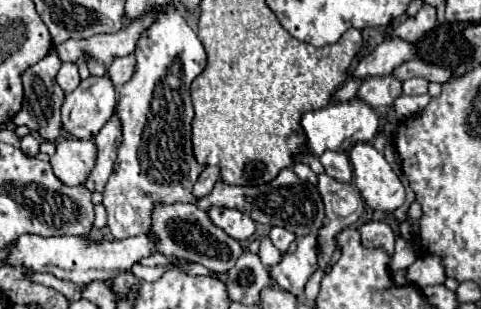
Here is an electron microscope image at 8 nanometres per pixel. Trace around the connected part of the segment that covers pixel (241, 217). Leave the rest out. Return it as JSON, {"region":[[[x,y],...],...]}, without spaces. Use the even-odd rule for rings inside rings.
{"region":[[[211,207],[209,217],[217,227],[221,227],[227,235],[231,235],[237,241],[245,241],[255,233],[253,219],[241,211],[225,209],[225,207]]]}

